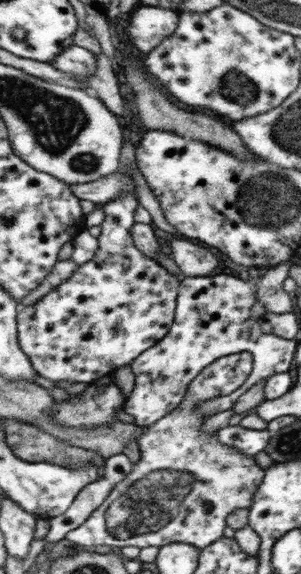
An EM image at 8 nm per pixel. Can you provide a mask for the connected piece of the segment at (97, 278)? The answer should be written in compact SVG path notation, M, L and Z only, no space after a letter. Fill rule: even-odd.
M135 189L122 192L115 200L101 206L105 218L100 225L99 248L93 258L78 265L69 278L37 302L20 310L17 316L18 342L30 357L38 376L52 382L93 384L95 380L103 380L105 374L113 375L115 370L132 363L142 352L169 334L169 326L173 324L177 312L181 278L170 274L135 245L133 226L137 221L135 212L138 206Z

